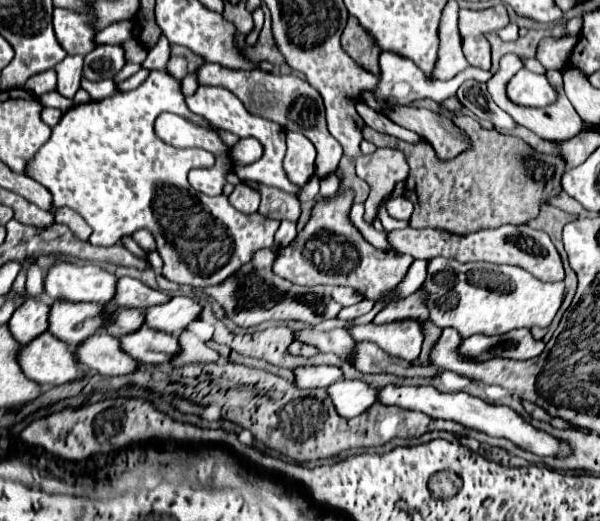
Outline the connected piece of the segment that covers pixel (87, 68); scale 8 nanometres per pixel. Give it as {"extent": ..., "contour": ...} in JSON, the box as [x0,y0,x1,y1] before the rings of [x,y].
{"extent":[84,45,126,81],"contour":[[[98,45],[84,57],[84,77],[90,81],[114,79],[124,63],[126,57],[122,45]]]}

